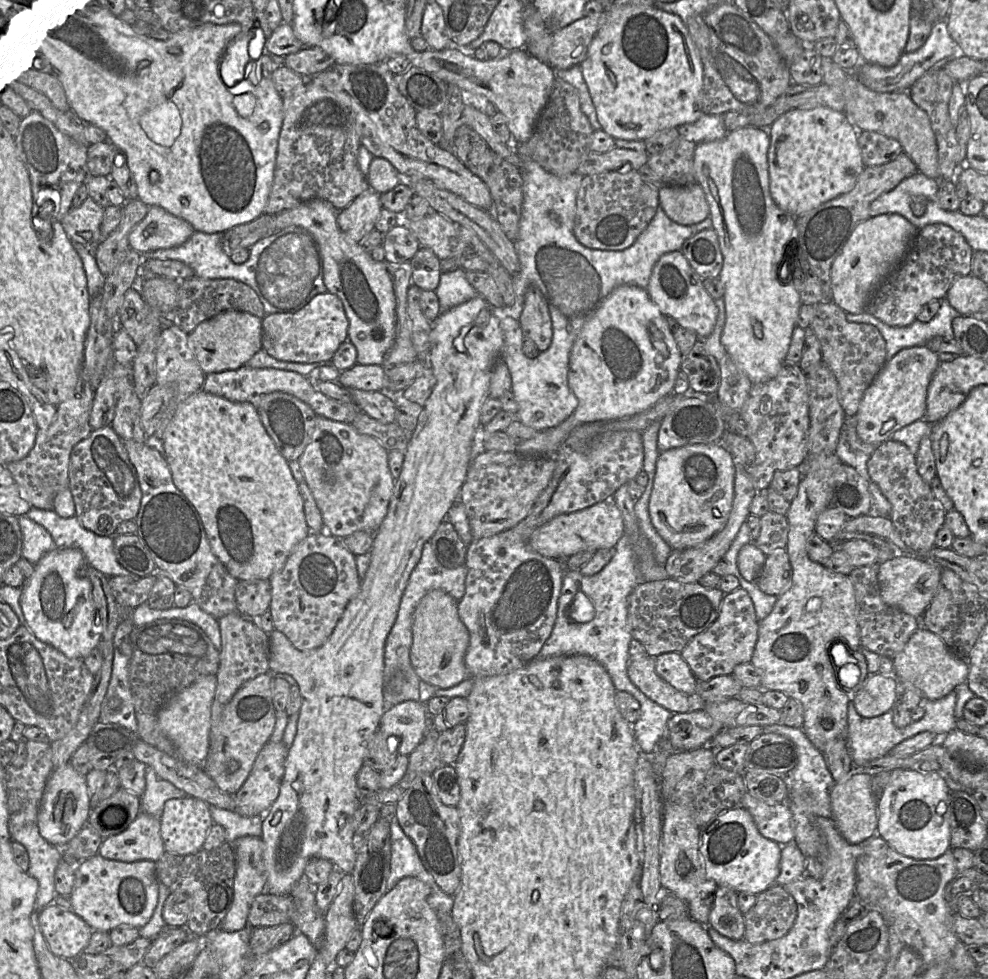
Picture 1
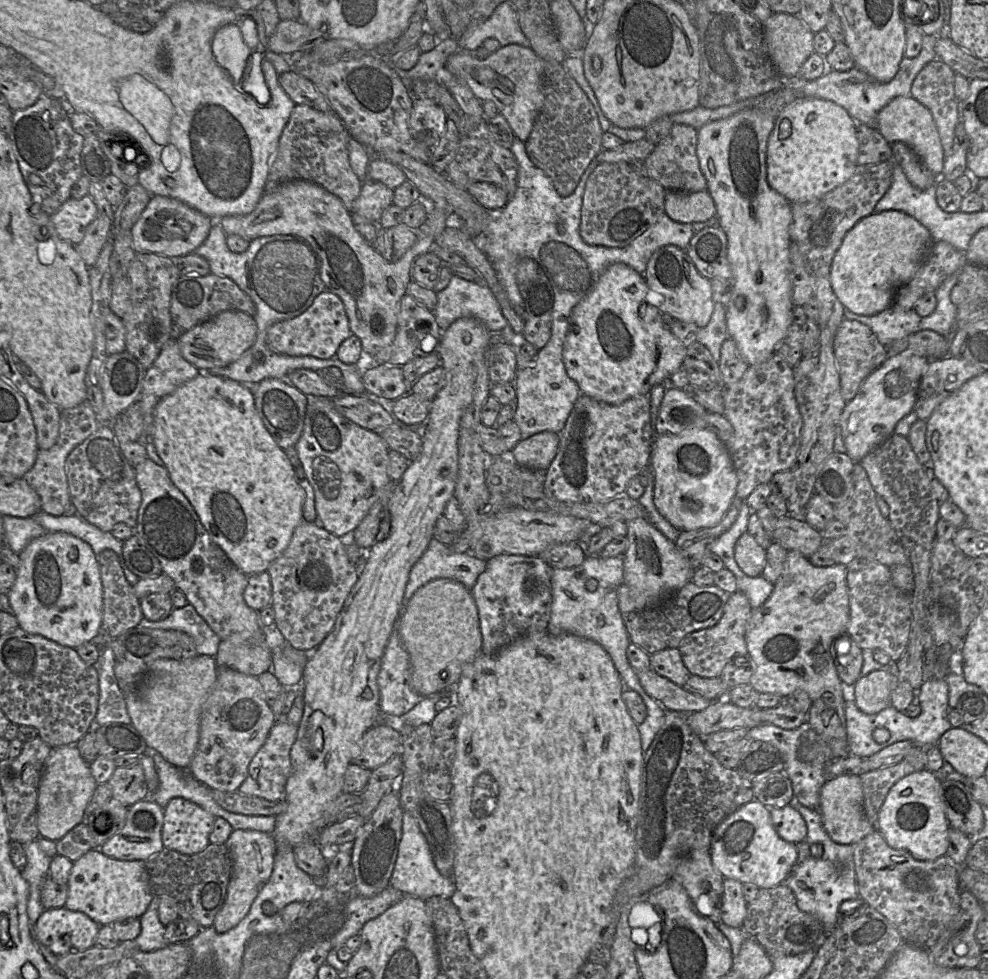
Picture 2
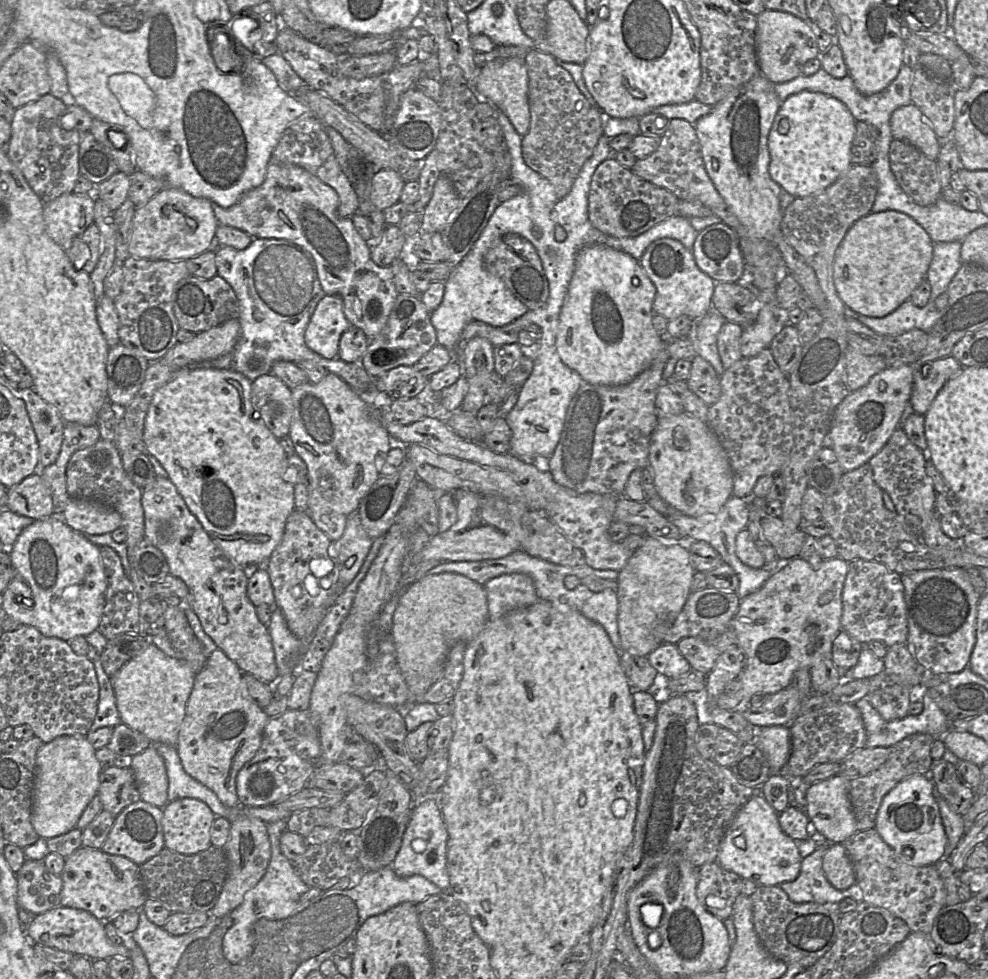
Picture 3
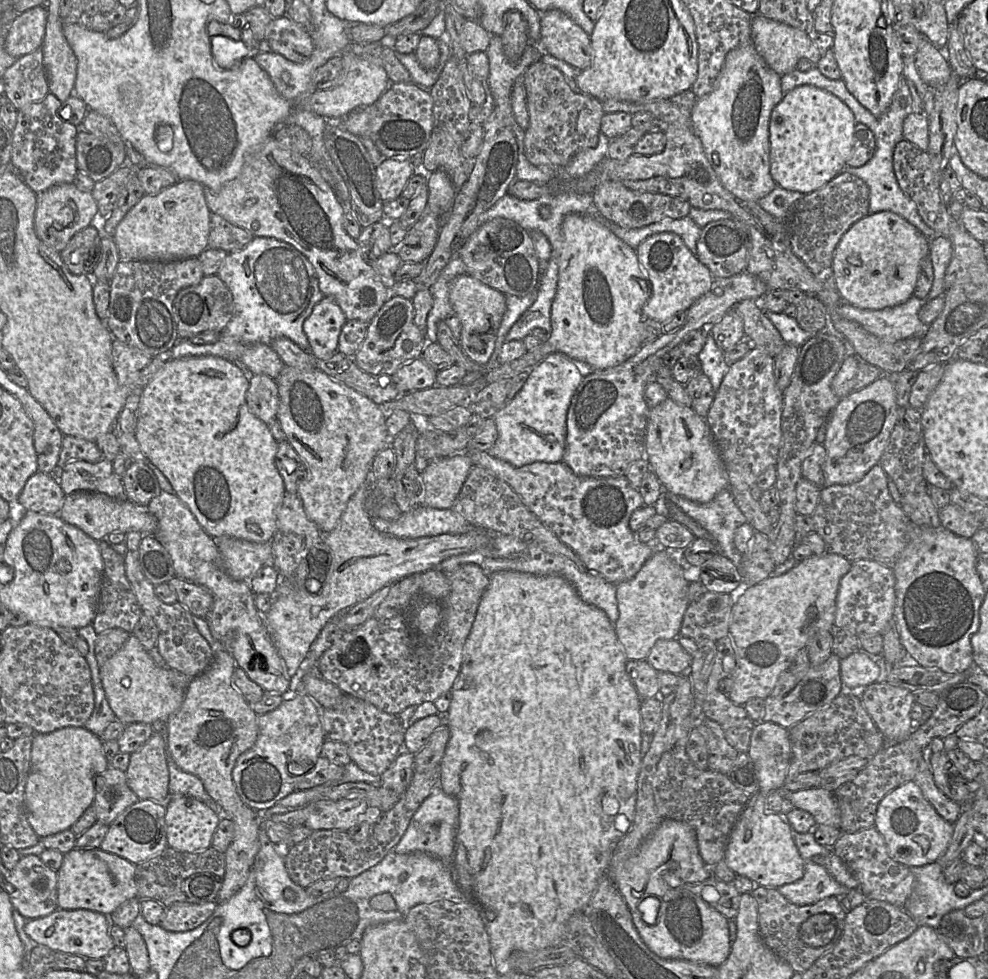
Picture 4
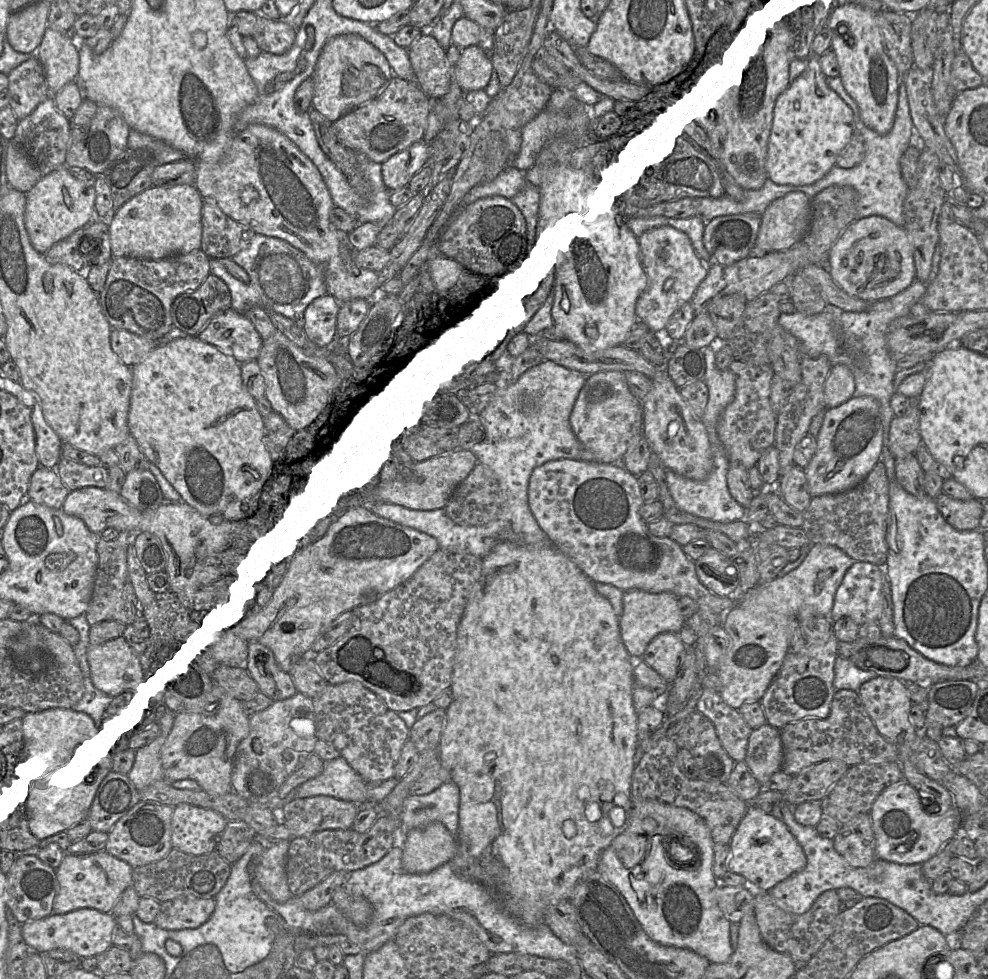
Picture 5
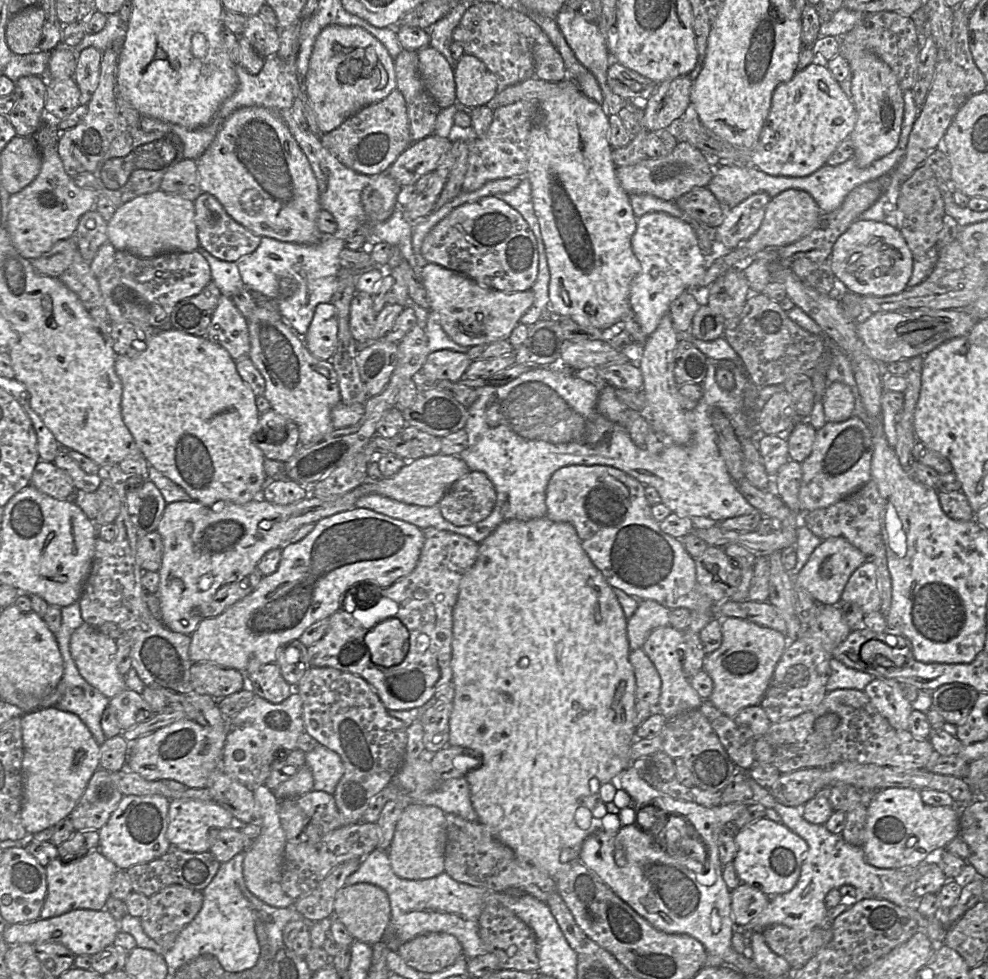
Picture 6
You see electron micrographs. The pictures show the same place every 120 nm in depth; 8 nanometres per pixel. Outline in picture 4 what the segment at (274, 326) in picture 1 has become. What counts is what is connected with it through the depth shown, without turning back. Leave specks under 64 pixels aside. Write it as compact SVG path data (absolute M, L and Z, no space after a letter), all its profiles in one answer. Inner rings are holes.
M323 297L303 323L314 358L327 360L338 349L339 335L347 319L333 297Z

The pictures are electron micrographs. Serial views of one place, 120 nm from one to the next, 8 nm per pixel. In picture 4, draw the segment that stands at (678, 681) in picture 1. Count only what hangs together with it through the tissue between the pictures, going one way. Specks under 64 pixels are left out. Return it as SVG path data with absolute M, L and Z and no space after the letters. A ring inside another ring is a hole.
M675 638L658 640L646 660L657 671L679 675L691 666L692 658Z

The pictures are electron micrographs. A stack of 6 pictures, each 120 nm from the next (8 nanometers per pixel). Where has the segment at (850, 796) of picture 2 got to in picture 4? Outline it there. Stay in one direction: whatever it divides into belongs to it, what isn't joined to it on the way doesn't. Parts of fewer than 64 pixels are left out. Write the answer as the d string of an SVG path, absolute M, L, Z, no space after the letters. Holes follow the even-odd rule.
M812 787L786 793L782 790L782 795L788 798L794 807L812 814L817 825L840 828L840 811L833 792L822 787Z

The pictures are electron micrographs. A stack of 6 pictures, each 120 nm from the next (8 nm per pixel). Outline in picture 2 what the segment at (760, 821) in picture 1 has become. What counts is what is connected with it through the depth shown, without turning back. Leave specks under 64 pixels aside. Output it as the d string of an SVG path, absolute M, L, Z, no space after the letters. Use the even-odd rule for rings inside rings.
M790 804L769 810L773 826L783 840L793 844L805 841L807 826L797 810Z

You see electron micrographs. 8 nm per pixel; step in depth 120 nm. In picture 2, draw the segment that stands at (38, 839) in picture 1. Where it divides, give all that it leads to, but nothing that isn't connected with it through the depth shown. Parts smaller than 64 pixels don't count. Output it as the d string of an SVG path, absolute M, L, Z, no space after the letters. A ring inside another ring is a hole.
M38 840L24 844L24 849L26 853L26 865L21 874L29 885L27 914L30 924L34 925L45 910L40 896L42 886L49 876L49 867L52 858L40 848Z

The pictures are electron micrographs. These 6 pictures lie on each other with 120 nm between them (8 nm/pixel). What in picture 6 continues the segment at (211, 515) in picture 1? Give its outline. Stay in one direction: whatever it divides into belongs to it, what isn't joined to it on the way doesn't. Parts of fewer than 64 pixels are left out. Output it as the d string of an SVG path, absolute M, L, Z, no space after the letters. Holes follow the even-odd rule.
M172 328L152 337L147 343L146 349L136 358L116 355L114 368L122 383L121 414L123 422L149 466L180 486L191 500L206 506L216 507L223 503L241 505L261 497L267 480L270 478L267 477L263 467L265 457L254 443L260 415L256 406L256 395L237 372L236 362L225 348L210 341L207 337L190 335Z

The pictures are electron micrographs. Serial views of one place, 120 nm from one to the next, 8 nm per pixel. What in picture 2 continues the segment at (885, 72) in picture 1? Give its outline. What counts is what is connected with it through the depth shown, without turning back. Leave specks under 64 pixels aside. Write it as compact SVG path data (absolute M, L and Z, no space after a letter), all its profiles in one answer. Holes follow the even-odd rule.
M939 34L924 35L922 49L919 55L914 58L904 56L897 74L887 83L880 83L862 69L853 67L846 72L828 69L824 75L812 81L798 77L792 78L790 80L785 80L783 86L788 86L805 97L830 100L843 107L857 123L876 128L877 115L881 109L898 96L909 96L912 83L917 74L926 64L937 58L934 47L938 37Z

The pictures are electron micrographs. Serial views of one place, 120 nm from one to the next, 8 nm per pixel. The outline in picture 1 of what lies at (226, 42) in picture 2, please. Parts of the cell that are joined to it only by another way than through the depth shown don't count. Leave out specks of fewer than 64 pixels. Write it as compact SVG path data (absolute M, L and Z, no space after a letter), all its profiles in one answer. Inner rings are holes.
M243 30L227 45L219 66L220 76L227 86L235 85L243 79L250 60L248 42L254 34L253 30Z

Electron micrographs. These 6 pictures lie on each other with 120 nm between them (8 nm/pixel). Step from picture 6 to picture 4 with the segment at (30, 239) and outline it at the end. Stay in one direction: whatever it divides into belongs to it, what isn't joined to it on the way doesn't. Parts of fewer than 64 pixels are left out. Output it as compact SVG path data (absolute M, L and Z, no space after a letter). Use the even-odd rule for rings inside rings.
M73 183L56 184L36 194L37 205L34 216L35 231L47 246L61 252L70 239L88 227L98 212L97 203L91 192L78 189Z

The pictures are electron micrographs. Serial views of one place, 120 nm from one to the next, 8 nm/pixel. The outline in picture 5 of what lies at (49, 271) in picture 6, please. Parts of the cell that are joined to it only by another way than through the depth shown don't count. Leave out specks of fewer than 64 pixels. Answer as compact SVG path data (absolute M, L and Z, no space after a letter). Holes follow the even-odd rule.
M80 228L76 230L44 253L45 258L51 264L64 264L76 272L85 271L87 266L91 266L91 261L96 259L100 254L100 248L96 241L93 252L86 259L83 258L80 252L80 244L84 236L84 229Z

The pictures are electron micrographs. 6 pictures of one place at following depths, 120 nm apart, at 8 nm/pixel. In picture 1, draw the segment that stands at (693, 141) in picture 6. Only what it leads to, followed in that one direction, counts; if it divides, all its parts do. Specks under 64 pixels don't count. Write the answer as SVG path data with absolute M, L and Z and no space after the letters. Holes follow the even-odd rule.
M827 107L792 109L769 128L768 149L769 189L775 204L794 217L805 214L823 203L850 192L865 165L858 144L858 131L845 113Z

